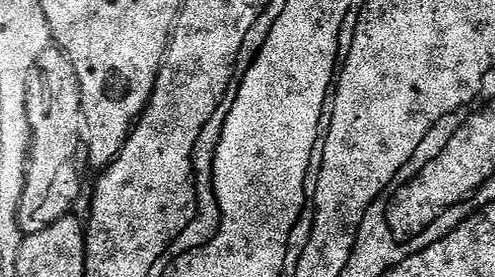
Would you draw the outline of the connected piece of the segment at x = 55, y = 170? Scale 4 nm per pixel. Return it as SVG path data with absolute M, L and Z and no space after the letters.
M51 48L40 56L38 68L30 79L27 92L27 114L31 125L33 146L30 148L29 167L26 172L27 184L18 212L18 224L23 235L29 236L36 232L44 232L44 228L52 228L62 218L71 213L74 201L78 198L82 186L78 183L78 153L84 150L86 134L86 117L82 111L81 82L76 74L72 60L61 48Z

